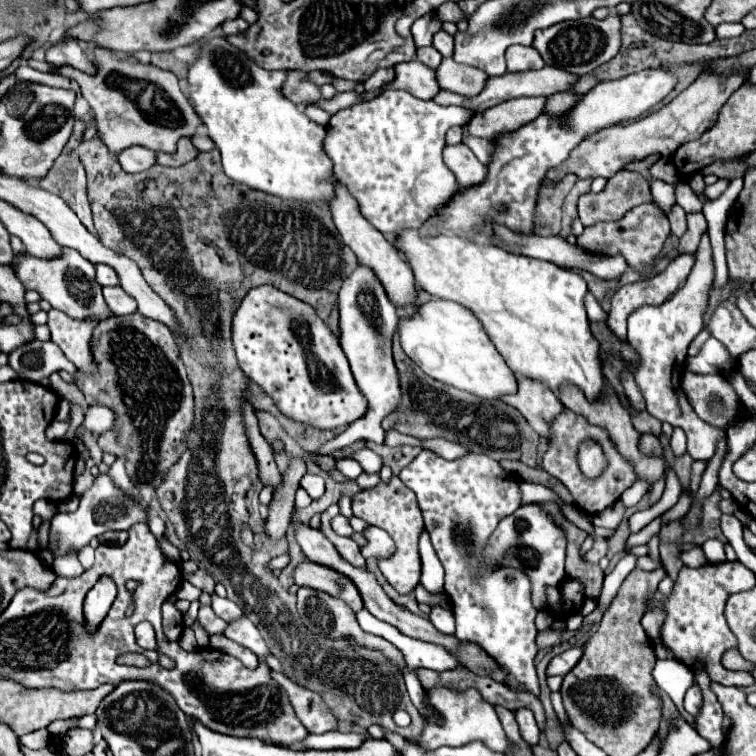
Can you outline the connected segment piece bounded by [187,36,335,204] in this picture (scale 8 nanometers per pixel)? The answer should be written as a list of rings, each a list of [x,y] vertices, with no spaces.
[[[223,36],[211,38],[209,44],[203,46],[199,60],[191,64],[187,72],[187,82],[193,86],[191,100],[195,104],[195,112],[201,116],[203,124],[209,128],[211,140],[221,150],[223,170],[231,180],[245,184],[253,190],[279,196],[283,200],[329,204],[335,198],[335,176],[333,164],[323,150],[325,126],[319,126],[309,120],[301,112],[301,108],[281,96],[281,84],[285,82],[285,78],[285,70],[269,72],[259,68],[253,60],[249,60],[235,46],[231,46]]]

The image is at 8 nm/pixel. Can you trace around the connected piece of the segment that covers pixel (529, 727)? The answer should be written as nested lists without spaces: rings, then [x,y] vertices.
[[[519,708],[515,712],[515,718],[517,718],[517,724],[519,724],[519,730],[521,730],[521,736],[525,738],[525,742],[529,746],[535,746],[537,740],[539,740],[539,728],[535,724],[535,718],[533,718],[533,712],[529,708]]]

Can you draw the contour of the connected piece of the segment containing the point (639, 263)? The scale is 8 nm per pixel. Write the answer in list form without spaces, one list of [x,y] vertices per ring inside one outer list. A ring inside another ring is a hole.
[[[651,204],[635,206],[629,212],[625,212],[623,218],[615,222],[597,222],[593,226],[587,226],[581,236],[577,236],[577,246],[585,252],[597,254],[597,256],[617,256],[621,254],[627,264],[635,270],[643,270],[653,264],[653,260],[659,254],[659,248],[663,248],[665,240],[669,238],[671,228],[667,216]]]

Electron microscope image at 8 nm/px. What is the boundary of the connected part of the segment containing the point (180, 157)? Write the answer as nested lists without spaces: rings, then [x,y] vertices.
[[[181,138],[177,142],[177,152],[167,154],[167,152],[157,152],[157,164],[161,166],[181,166],[187,164],[197,156],[197,148],[191,144],[191,138]]]

